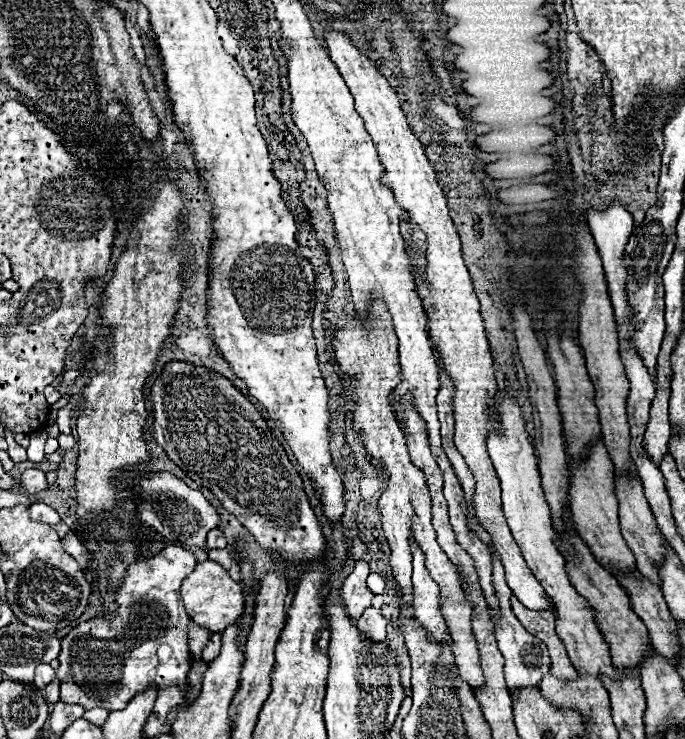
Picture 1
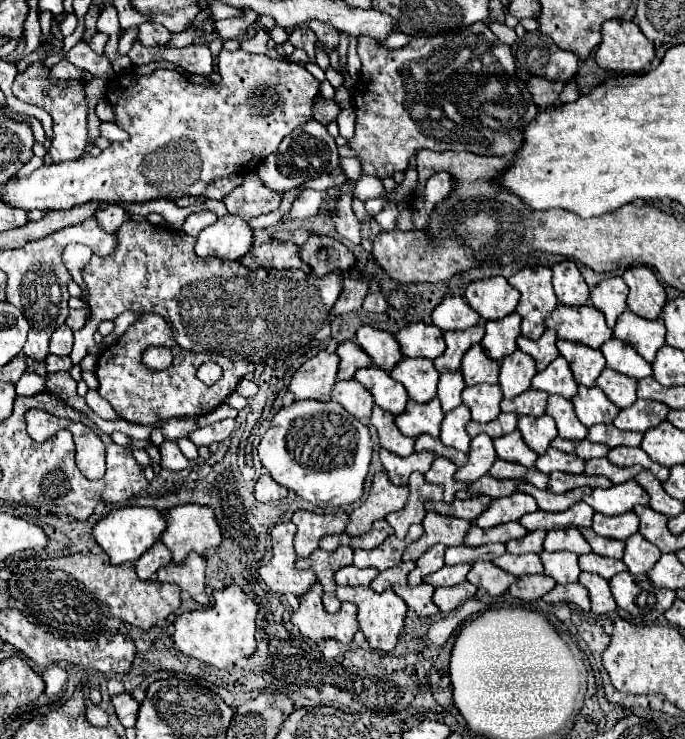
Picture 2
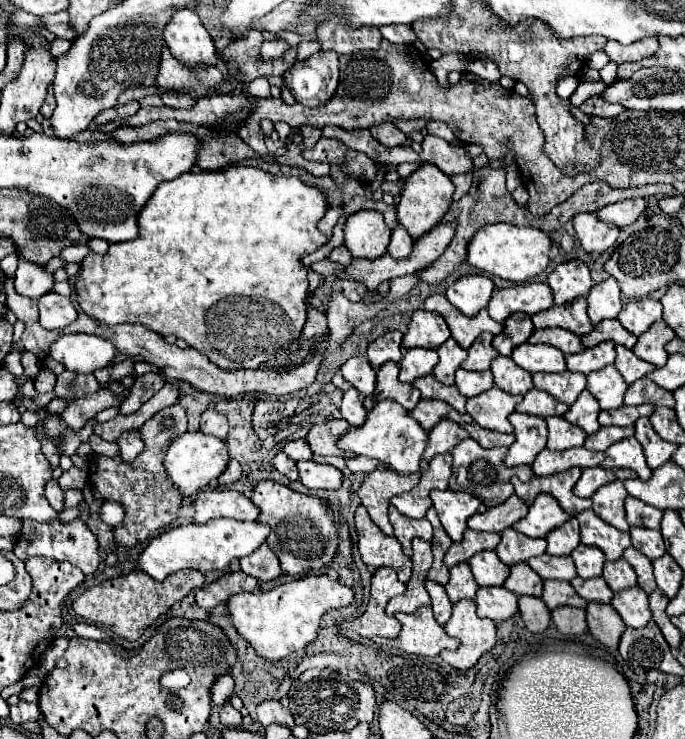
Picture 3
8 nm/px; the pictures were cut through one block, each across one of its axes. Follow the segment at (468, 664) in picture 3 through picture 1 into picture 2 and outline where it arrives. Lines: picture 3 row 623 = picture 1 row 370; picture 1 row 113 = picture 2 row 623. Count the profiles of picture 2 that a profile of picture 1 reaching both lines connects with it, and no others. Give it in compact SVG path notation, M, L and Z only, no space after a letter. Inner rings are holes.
M336 586L336 596L338 596L338 600L348 600L358 606L358 626L364 632L364 636L372 648L388 652L396 646L398 634L400 634L400 630L404 626L404 618L406 618L406 602L402 598L398 598L392 590L384 590L382 594L376 594L370 586L364 586L364 588Z

